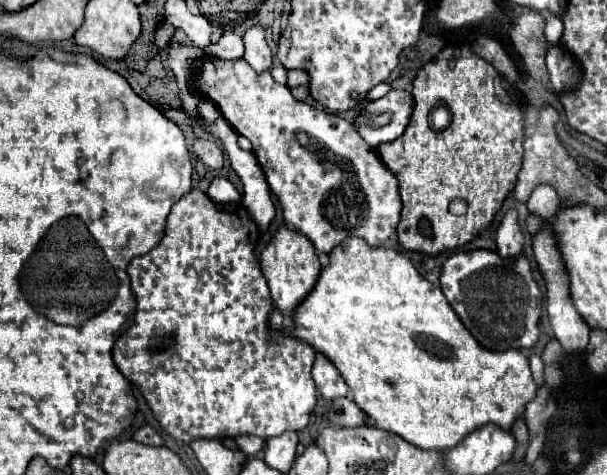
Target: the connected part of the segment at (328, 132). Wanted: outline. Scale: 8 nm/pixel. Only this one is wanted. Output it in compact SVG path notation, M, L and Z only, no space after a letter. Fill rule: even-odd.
M205 56L197 76L197 90L219 106L223 118L227 118L241 136L253 142L253 152L265 172L267 184L283 206L285 222L293 224L293 230L307 236L317 252L329 254L347 236L363 238L369 246L381 246L395 232L401 214L397 178L379 160L377 152L363 142L353 124L337 114L295 100L287 86L277 84L269 72L257 74L243 58L221 60Z

